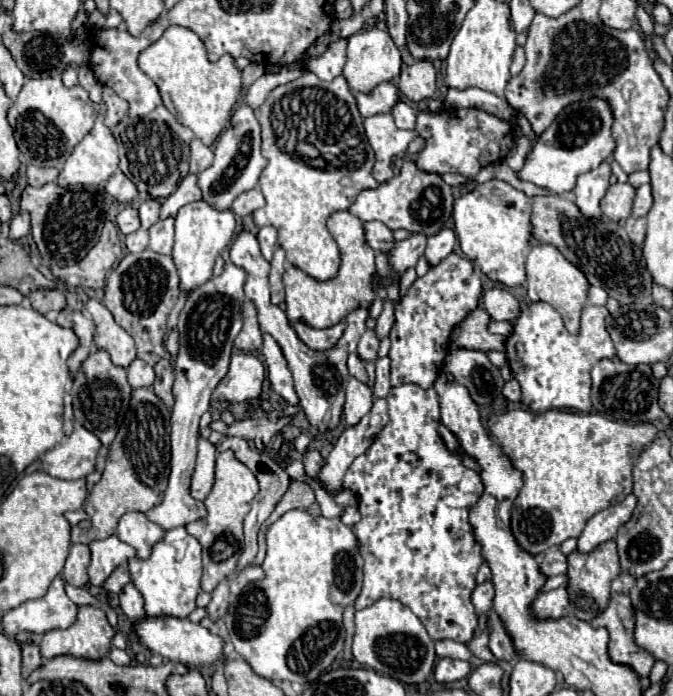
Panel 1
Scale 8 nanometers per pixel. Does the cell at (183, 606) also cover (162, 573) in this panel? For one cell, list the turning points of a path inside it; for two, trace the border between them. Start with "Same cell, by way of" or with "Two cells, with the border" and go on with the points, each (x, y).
Same cell, by way of (176, 608)

